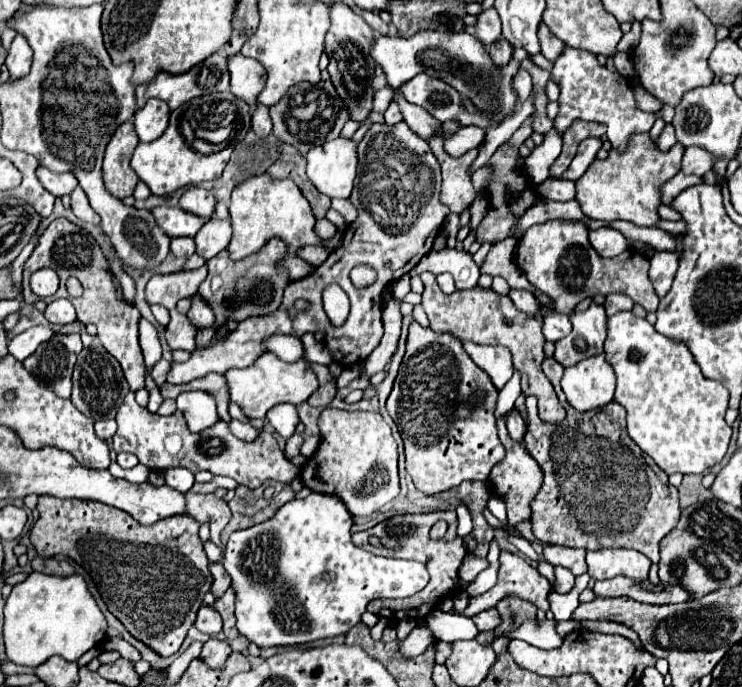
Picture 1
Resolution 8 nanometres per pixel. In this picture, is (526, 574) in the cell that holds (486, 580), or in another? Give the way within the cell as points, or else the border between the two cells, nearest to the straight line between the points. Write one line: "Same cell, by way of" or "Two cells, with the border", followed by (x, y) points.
Two cells, with the border (470, 597), (480, 596), (497, 584), (501, 550)

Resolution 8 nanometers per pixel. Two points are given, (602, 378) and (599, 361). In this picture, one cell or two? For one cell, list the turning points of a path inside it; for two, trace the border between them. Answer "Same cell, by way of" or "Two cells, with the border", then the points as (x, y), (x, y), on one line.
Same cell, by way of (600, 376)

